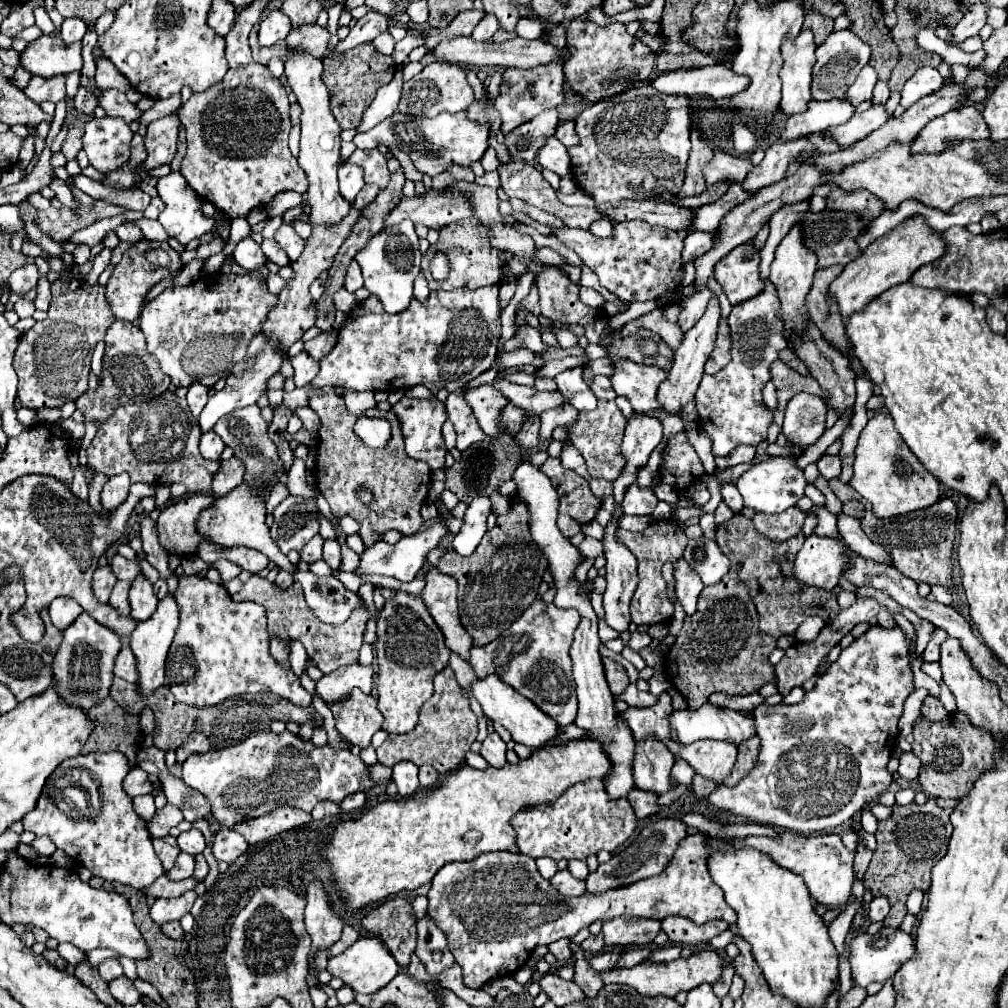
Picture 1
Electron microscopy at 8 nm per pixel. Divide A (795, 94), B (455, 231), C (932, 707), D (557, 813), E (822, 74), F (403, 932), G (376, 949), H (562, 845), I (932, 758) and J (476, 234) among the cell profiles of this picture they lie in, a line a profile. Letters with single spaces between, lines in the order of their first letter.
A
B J
C
D H
E
F
G
I

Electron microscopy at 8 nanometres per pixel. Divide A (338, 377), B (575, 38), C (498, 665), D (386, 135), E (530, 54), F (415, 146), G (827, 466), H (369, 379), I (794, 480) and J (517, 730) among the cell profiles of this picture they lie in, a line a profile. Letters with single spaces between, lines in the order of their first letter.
A H
B
C
D F
E
G
I
J

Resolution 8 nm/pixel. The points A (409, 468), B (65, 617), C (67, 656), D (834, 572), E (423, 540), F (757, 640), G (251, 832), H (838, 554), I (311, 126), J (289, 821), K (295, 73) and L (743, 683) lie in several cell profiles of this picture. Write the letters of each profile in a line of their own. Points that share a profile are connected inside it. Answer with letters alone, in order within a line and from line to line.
A
B
C
D H
E
F L
G J
I K

